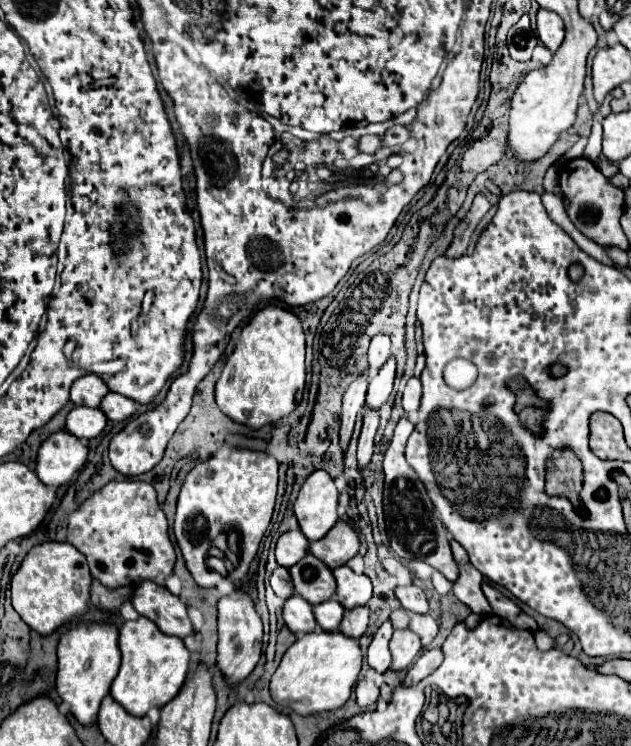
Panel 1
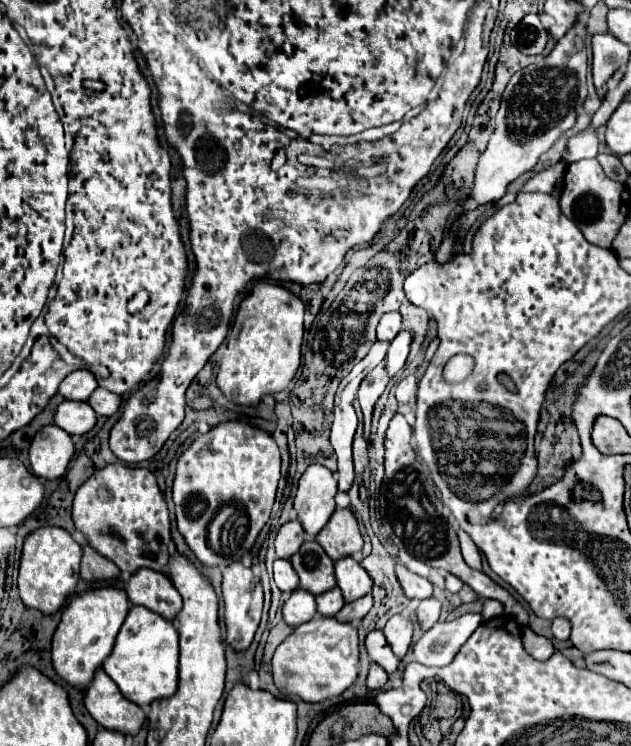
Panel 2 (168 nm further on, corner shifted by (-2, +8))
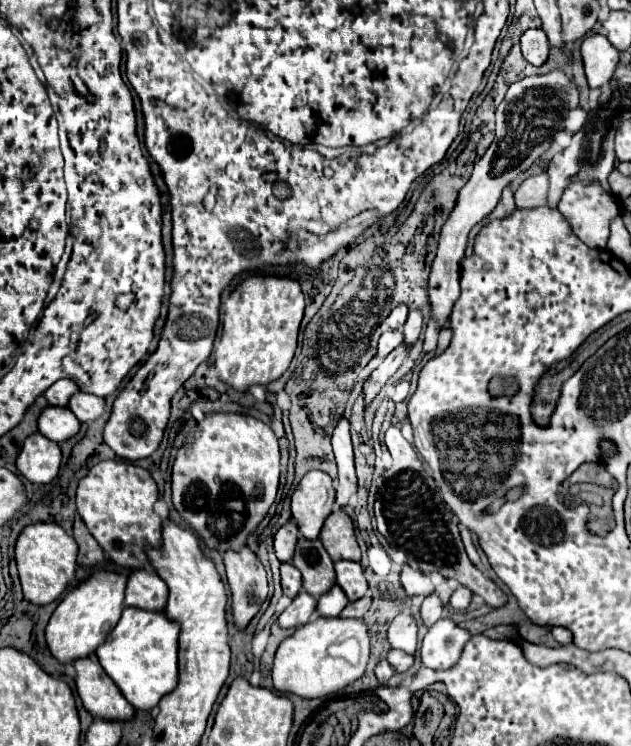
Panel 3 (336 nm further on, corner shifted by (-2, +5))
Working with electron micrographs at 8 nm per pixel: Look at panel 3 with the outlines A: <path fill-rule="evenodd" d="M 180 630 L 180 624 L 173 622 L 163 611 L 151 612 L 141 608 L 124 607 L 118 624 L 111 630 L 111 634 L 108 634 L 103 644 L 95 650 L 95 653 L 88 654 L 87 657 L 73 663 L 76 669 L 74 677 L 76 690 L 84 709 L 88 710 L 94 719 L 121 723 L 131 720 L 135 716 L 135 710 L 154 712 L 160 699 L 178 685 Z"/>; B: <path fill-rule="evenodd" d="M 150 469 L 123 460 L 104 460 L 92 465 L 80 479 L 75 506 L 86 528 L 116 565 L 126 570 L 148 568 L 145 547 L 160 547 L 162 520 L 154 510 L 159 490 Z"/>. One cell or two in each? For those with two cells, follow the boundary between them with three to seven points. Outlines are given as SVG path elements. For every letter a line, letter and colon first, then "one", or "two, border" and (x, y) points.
A: two, border (95, 653), (105, 673), (123, 697), (135, 709)
B: one

